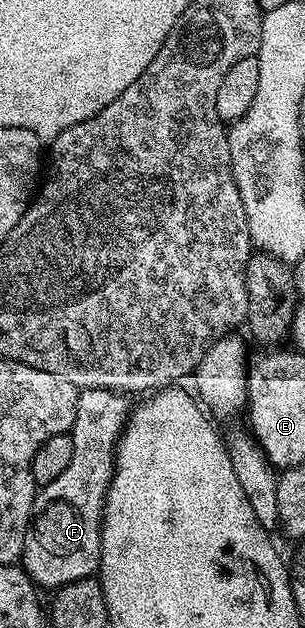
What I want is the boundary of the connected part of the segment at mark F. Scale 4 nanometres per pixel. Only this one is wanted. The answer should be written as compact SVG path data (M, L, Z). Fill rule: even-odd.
M82 390L78 393L71 431L71 460L57 479L38 489L19 559L29 579L38 587L66 586L98 573L101 565L101 509L105 507L105 493L113 478L117 440L129 421L130 409L130 399L116 390Z

